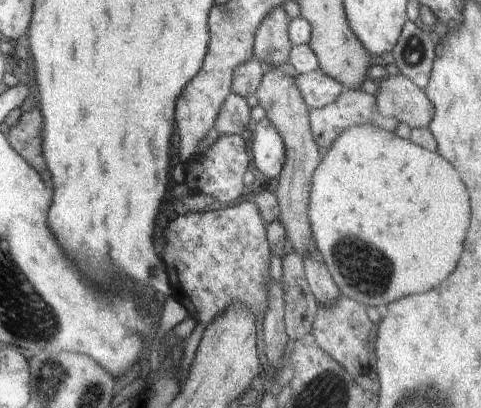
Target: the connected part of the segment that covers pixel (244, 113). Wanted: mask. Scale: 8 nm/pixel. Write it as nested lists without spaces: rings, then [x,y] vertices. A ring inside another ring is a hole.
[[[234,92],[227,95],[214,124],[220,134],[243,135],[251,120],[249,104],[245,99]]]

